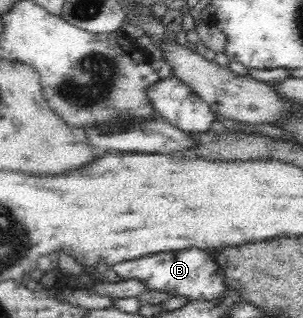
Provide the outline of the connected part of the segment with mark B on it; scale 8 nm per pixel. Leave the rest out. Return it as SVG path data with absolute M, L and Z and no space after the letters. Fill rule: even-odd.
M201 249L168 250L120 262L111 267L121 281L136 280L143 284L145 291L170 294L171 297L185 298L188 302L200 299L213 302L227 294L228 286L223 274L218 270L210 252Z

